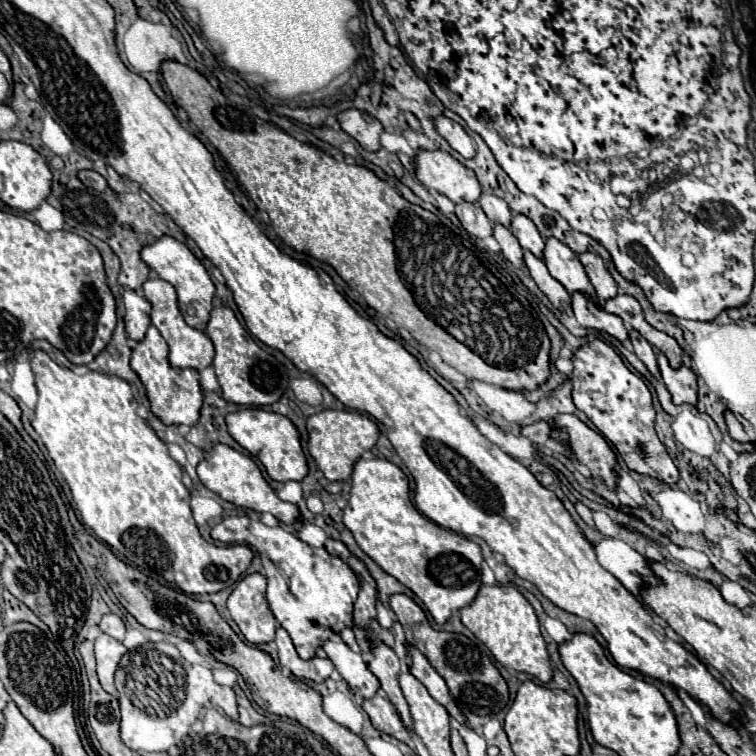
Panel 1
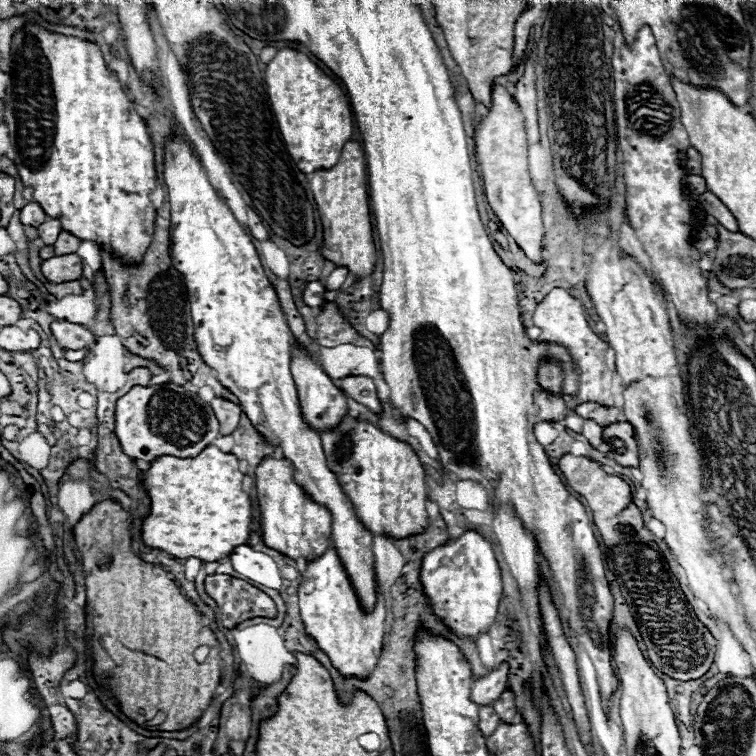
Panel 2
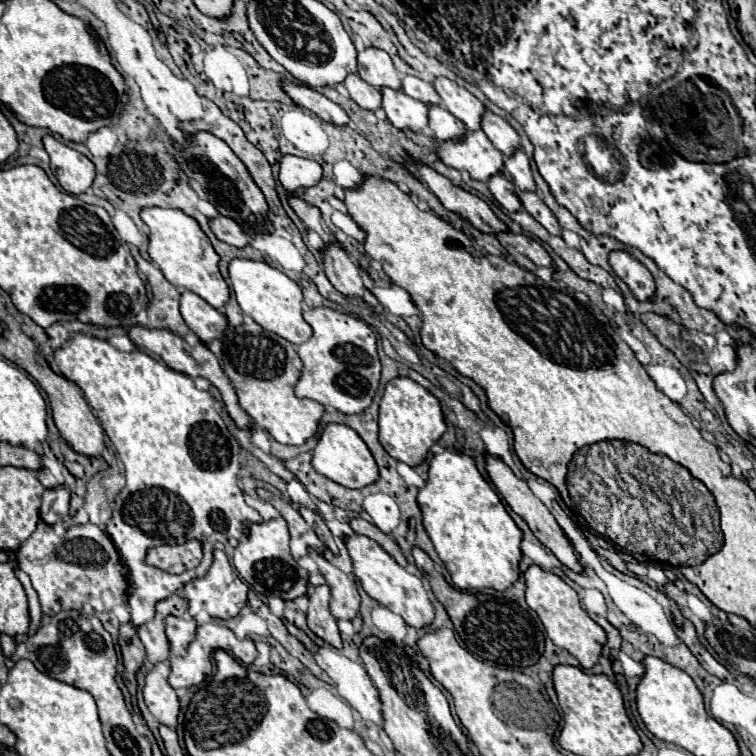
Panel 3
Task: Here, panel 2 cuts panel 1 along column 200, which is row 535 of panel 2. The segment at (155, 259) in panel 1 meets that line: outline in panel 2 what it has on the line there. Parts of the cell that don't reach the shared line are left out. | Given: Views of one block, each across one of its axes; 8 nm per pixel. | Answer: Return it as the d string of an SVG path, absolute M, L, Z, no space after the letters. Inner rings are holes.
M274 456L262 458L256 468L256 488L258 488L258 502L260 502L260 512L262 512L262 532L264 532L266 546L270 546L294 560L298 560L300 556L304 556L308 560L322 556L330 542L332 516L326 506L320 506L318 502L314 502L302 490L302 486L298 482L294 482L294 464L286 458L274 458Z

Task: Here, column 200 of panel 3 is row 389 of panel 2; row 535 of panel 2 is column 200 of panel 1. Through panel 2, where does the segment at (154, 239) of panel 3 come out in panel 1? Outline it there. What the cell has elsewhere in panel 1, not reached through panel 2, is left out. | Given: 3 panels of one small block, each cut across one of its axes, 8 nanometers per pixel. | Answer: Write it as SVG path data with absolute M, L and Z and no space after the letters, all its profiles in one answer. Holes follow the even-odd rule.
M156 278L156 280L146 280L146 284L144 284L144 296L146 296L146 300L152 304L152 314L150 314L152 324L160 330L162 338L168 342L168 348L170 348L168 360L170 360L170 364L172 364L174 368L194 368L194 370L198 370L198 372L204 370L208 364L212 364L212 360L214 360L212 340L210 340L204 332L200 332L200 330L196 330L196 328L190 328L190 326L184 322L184 316L182 316L182 312L180 312L180 308L178 308L176 288L174 288L170 282L160 280L160 278Z

